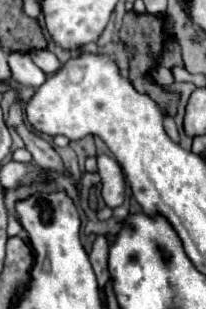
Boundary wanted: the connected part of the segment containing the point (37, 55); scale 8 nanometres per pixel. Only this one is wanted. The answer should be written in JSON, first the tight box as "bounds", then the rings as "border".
{"bounds":[29,50,59,72],"border":[[[33,50],[29,56],[31,56],[31,60],[33,60],[43,72],[55,72],[57,66],[59,66],[55,54],[51,54],[51,52],[47,52],[47,50]]]}

